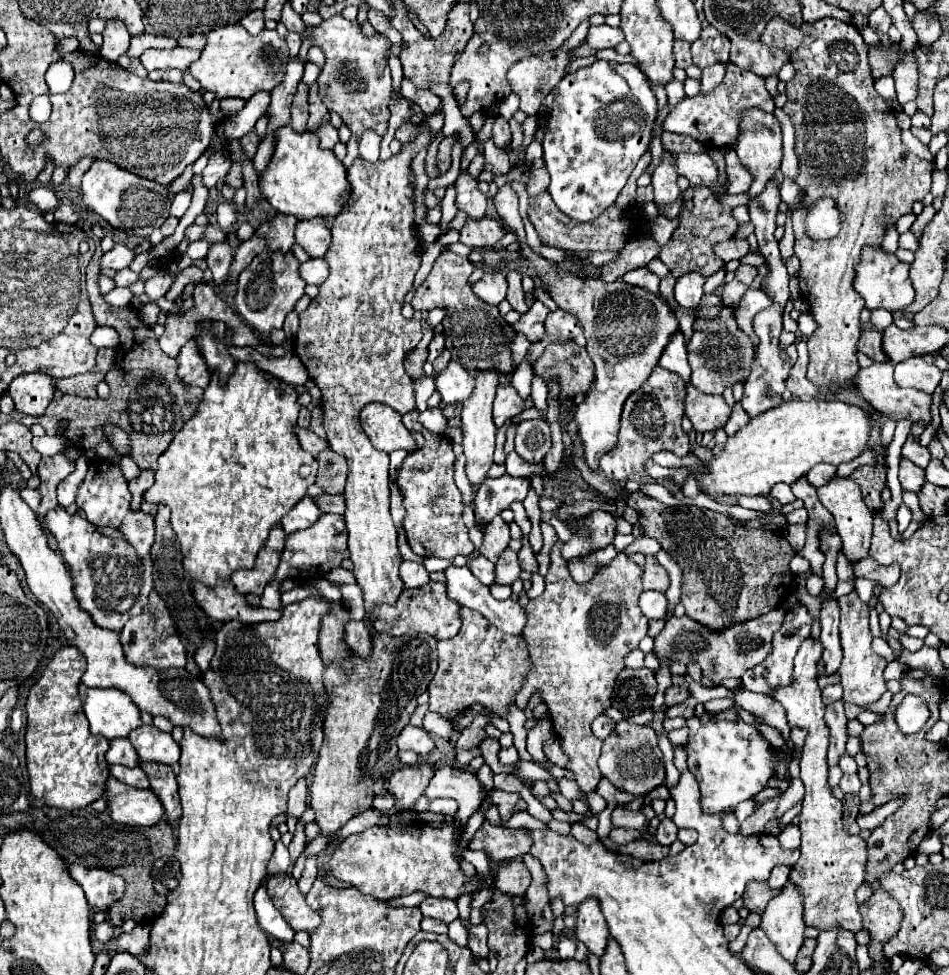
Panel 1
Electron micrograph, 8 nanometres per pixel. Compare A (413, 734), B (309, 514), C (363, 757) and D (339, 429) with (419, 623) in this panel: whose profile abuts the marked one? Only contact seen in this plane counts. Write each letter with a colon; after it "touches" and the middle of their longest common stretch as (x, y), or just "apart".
A: apart
B: apart
C: touches (409, 633)
D: touches (379, 605)

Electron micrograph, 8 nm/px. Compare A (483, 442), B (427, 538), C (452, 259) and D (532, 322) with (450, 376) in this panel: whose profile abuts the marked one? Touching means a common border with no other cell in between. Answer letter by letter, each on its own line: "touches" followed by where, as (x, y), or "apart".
A: touches (472, 391)
B: apart
C: touches (461, 364)
D: apart

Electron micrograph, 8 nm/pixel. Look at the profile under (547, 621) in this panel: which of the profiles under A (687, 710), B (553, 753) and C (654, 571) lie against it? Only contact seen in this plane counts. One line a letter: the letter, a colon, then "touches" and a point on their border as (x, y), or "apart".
A: apart
B: touches (562, 748)
C: touches (641, 579)

